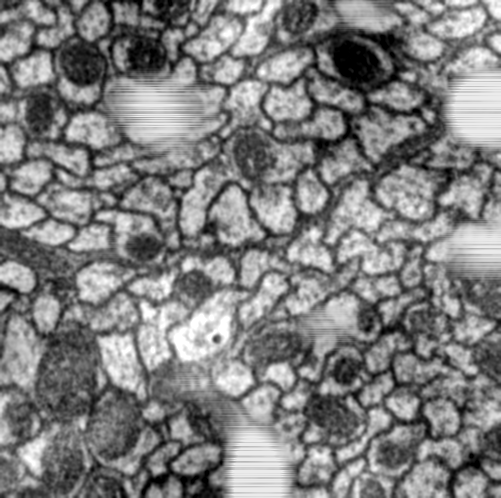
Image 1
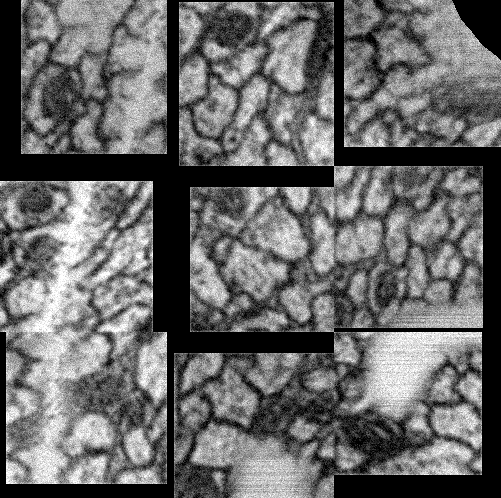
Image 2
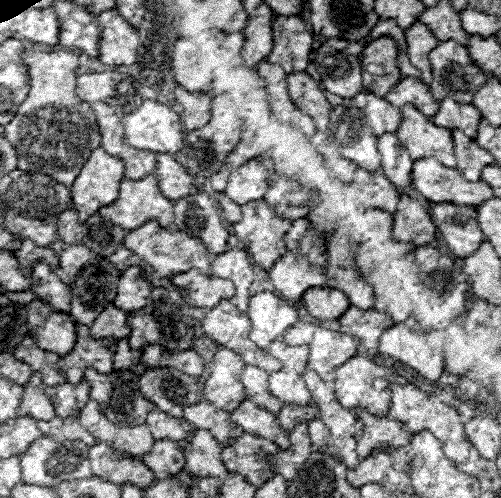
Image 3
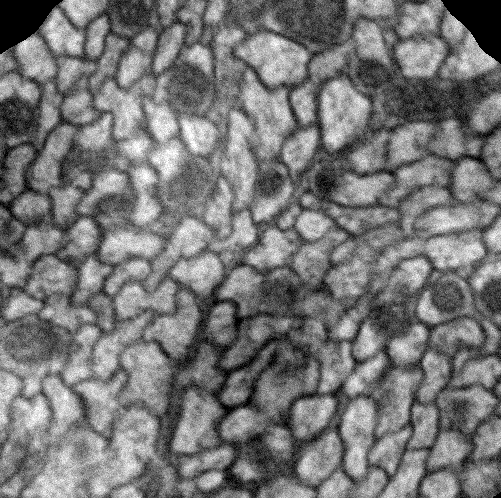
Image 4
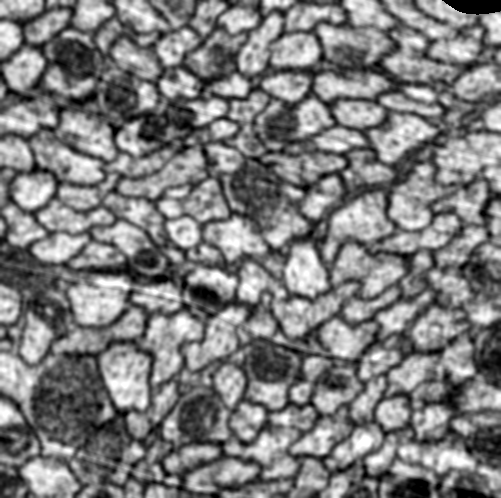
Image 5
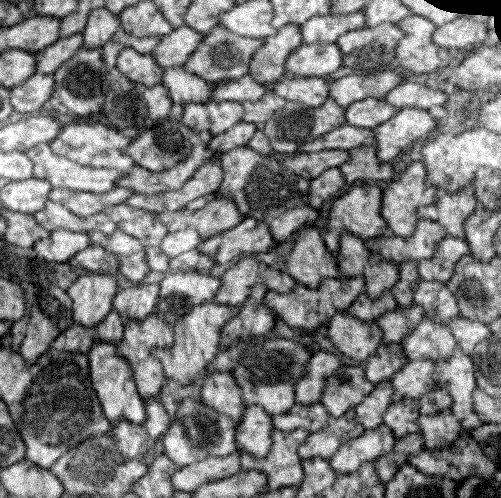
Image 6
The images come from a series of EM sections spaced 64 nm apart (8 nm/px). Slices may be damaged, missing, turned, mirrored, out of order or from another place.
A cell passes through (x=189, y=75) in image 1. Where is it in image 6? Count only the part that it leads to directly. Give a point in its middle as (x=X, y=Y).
(x=182, y=86)

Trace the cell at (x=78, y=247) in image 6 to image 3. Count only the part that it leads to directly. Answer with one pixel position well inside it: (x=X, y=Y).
(x=191, y=70)

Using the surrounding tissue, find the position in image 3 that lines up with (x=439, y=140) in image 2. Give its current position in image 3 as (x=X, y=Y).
(x=280, y=453)

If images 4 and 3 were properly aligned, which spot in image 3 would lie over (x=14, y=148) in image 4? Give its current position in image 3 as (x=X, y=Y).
(x=91, y=466)

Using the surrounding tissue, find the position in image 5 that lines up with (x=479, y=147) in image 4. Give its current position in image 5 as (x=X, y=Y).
(x=3, y=205)

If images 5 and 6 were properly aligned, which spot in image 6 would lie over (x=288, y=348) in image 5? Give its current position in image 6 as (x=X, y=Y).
(x=295, y=340)

